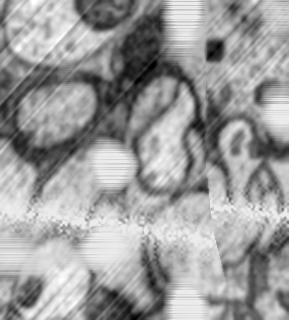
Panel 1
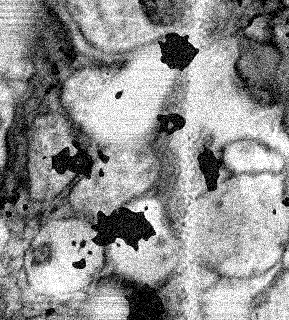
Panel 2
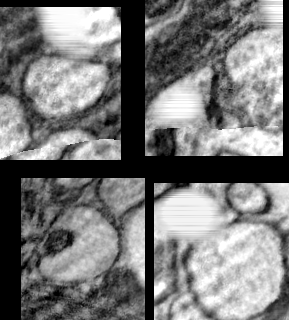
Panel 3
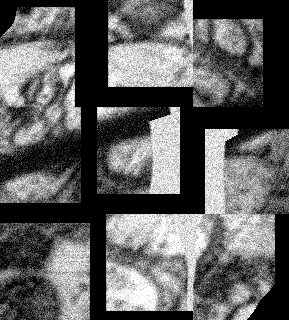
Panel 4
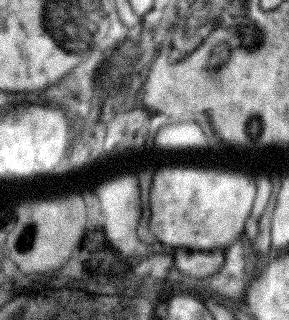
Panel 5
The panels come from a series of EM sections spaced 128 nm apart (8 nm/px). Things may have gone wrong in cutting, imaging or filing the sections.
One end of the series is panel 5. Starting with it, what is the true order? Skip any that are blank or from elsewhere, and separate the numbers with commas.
5, 4, 1, 3, 2

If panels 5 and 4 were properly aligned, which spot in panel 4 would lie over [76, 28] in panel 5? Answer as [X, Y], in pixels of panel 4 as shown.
[42, 304]

